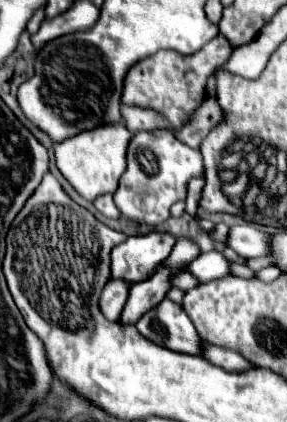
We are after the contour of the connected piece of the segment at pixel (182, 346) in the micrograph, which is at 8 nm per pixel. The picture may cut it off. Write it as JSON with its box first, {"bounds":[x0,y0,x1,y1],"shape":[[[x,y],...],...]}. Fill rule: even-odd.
{"bounds":[135,298,203,356],"shape":[[[165,298],[161,304],[145,312],[135,324],[137,330],[159,346],[167,346],[175,352],[201,356],[203,340],[197,334],[191,318],[183,310],[183,306]]]}

